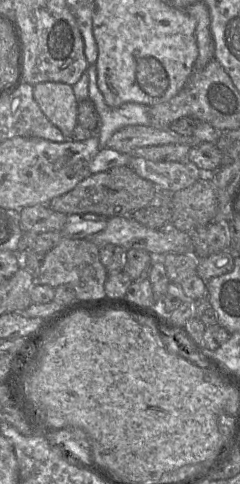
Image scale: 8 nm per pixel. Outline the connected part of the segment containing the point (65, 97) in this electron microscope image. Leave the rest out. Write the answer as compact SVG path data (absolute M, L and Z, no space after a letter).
M41 82L33 85L33 97L43 114L67 139L78 124L78 102L71 85Z

